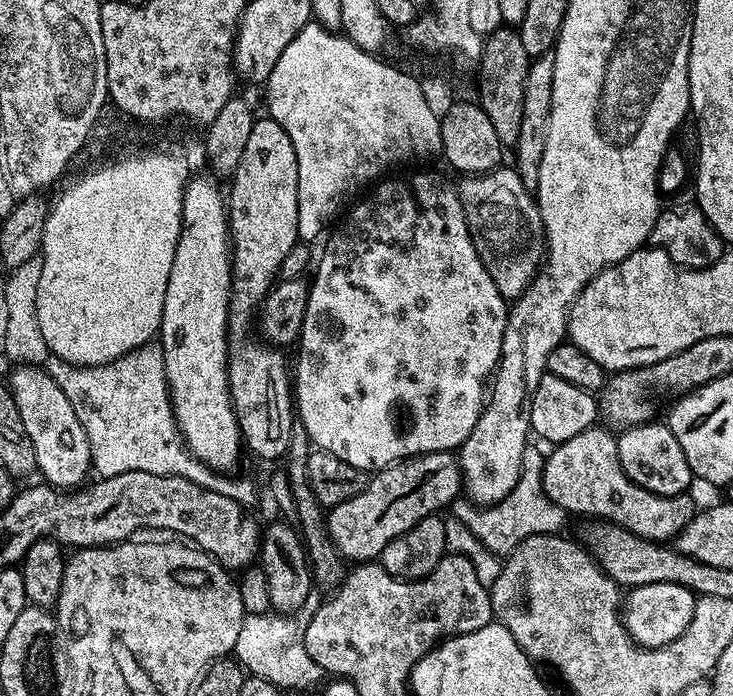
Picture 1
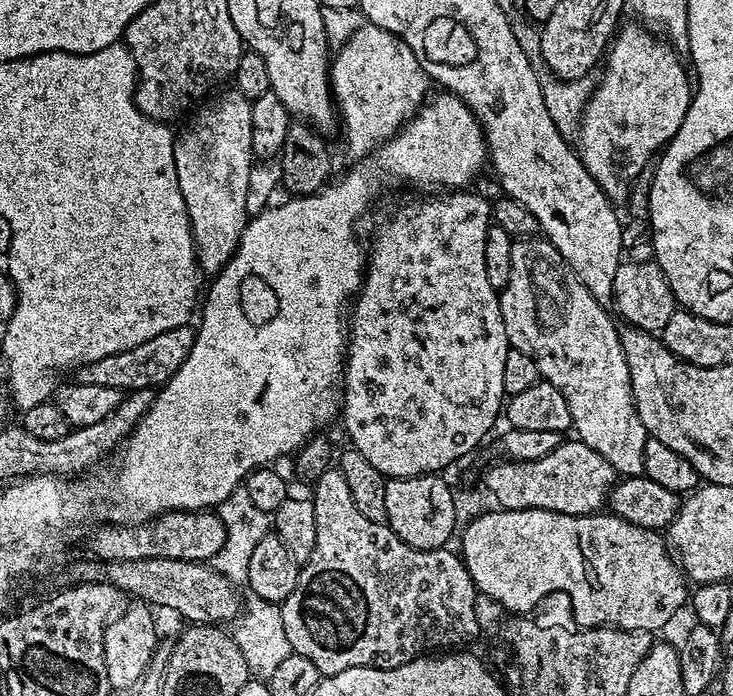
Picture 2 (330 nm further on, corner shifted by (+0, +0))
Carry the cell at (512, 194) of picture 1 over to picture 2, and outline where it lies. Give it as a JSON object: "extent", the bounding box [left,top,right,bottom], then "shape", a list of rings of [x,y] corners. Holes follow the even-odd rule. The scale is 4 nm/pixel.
{"extent":[499,238,650,477],"shape":[[[547,238],[517,239],[512,245],[510,266],[510,282],[499,293],[502,322],[506,326],[509,345],[522,354],[530,354],[541,377],[555,386],[562,398],[566,398],[572,428],[582,443],[598,450],[621,477],[641,475],[646,442],[650,437],[646,426],[642,426],[642,418],[638,418],[630,382],[630,366],[626,366],[617,321],[608,317],[609,309],[598,303],[586,286],[582,286],[578,274],[570,270],[566,258],[558,254]]]}

